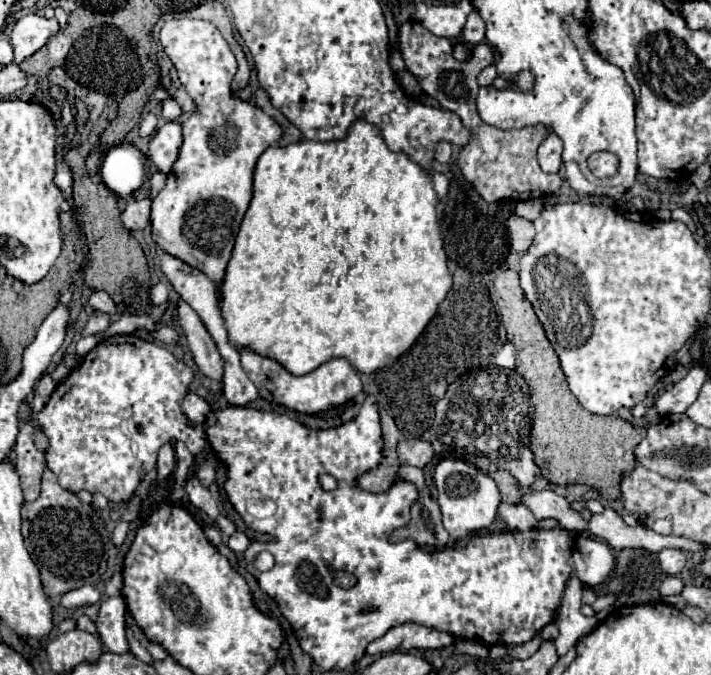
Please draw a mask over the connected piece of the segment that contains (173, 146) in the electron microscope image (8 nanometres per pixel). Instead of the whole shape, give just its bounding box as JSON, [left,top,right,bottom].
[149,122,181,172]

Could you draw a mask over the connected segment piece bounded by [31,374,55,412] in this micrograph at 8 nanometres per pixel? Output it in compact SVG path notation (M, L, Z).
M45 374L39 382L37 382L37 386L35 386L35 398L33 398L33 404L31 404L31 408L33 408L33 412L41 412L43 410L43 406L47 404L47 400L51 398L51 394L53 394L53 390L55 390L55 384L53 384L53 380L51 380L51 376L49 374Z

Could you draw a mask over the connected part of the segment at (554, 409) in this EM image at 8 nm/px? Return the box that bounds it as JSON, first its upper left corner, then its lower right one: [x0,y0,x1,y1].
[493,270,645,500]

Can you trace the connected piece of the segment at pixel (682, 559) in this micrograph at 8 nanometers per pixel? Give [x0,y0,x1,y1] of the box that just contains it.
[659,548,687,574]

